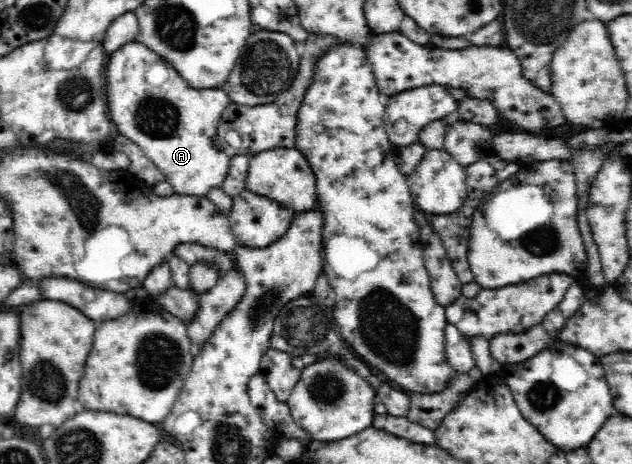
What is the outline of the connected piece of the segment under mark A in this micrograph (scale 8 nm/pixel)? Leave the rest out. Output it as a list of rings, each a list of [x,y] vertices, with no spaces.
[[[140,39],[127,42],[124,46],[107,54],[105,82],[108,114],[118,126],[115,132],[124,135],[138,145],[144,154],[163,172],[166,181],[176,193],[206,197],[211,188],[223,188],[230,170],[230,156],[214,147],[212,136],[217,134],[224,108],[231,100],[220,89],[195,89],[186,83],[180,73],[169,67],[161,56],[142,44]]]

